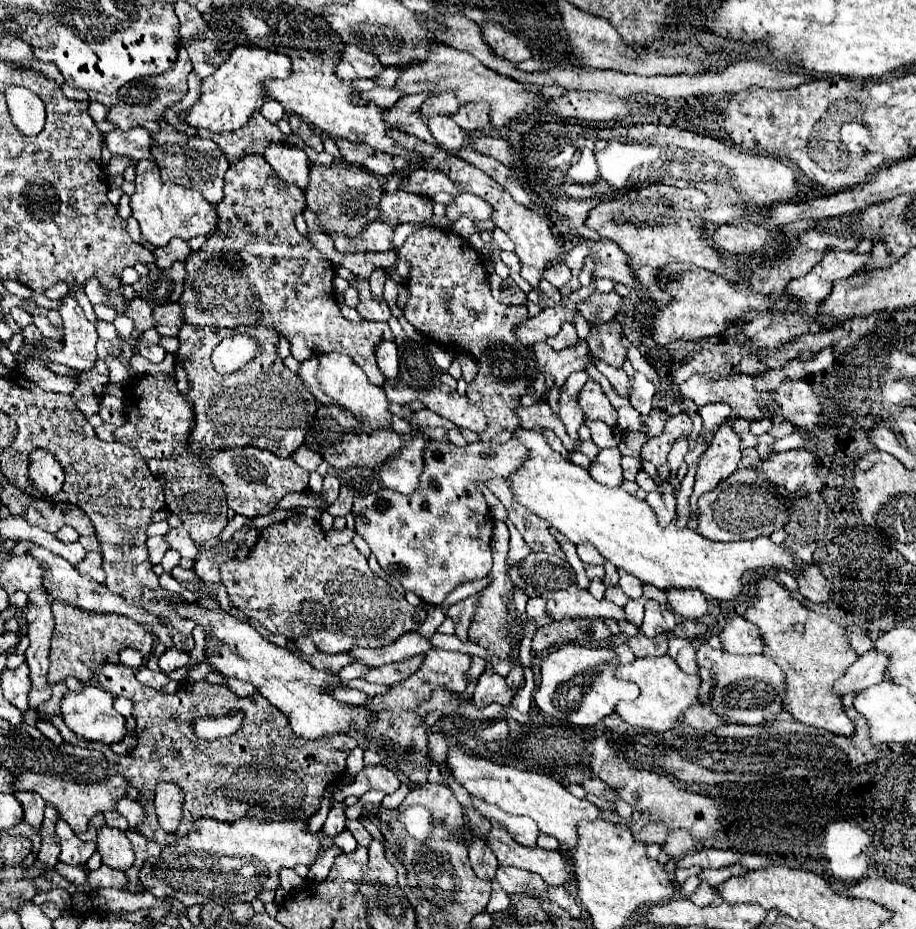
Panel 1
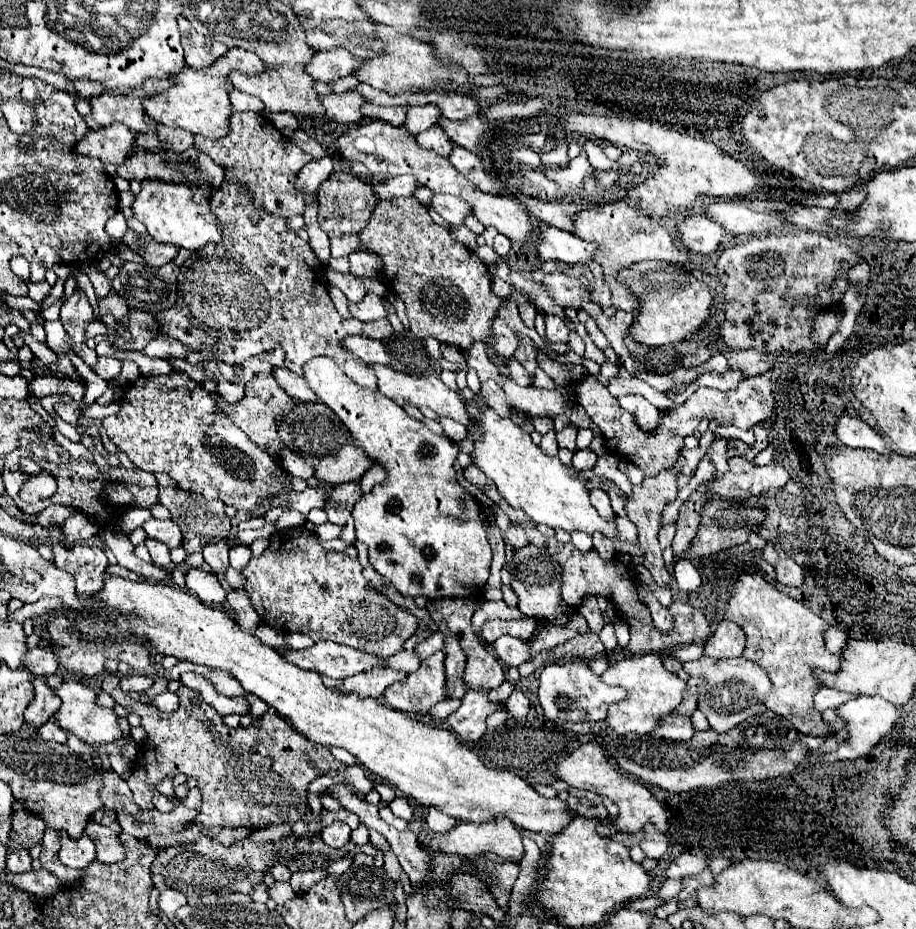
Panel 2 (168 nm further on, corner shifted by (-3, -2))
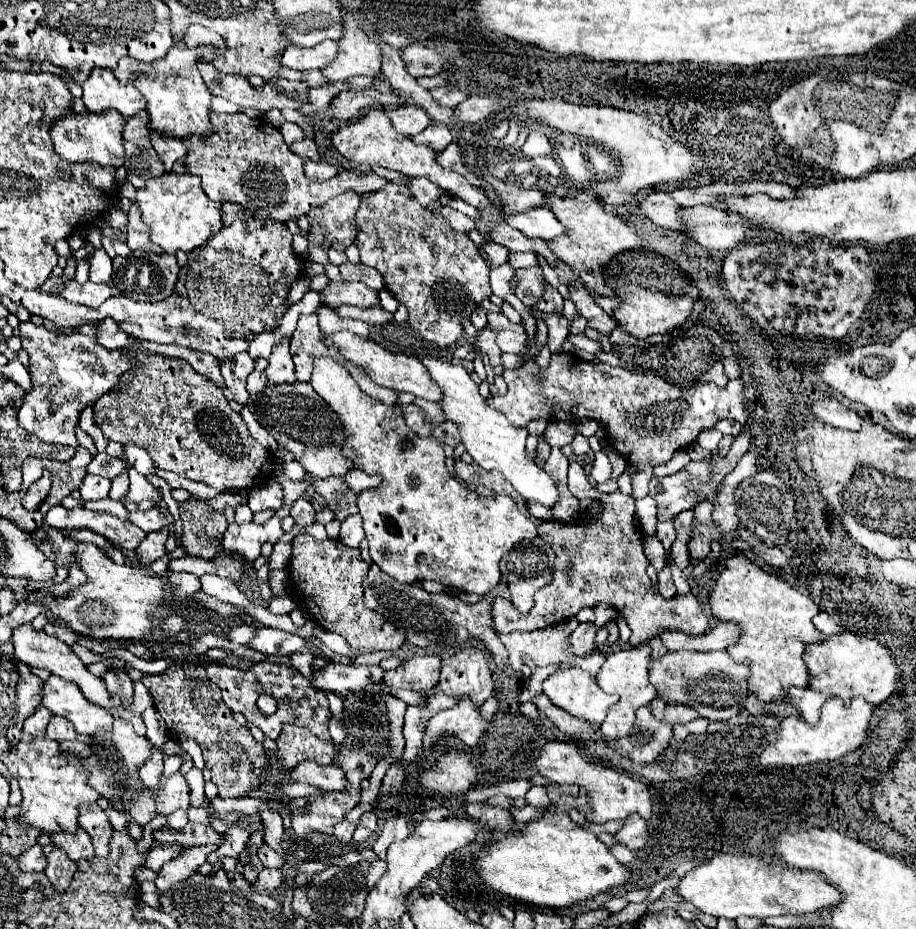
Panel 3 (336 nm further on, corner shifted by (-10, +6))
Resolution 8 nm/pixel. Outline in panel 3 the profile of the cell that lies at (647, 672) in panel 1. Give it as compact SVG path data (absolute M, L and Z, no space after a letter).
M638 645L632 649L620 649L616 653L610 653L602 665L602 669L596 675L596 683L602 691L606 693L618 693L620 699L616 705L612 705L608 709L606 719L600 725L600 733L606 739L620 739L626 737L634 731L634 713L636 709L650 705L652 699L656 697L656 689L652 689L650 681L648 681L648 663L650 659L650 645Z

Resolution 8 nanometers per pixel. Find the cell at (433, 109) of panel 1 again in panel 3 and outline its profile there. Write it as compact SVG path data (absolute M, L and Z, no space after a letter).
M404 105L404 107L392 109L392 111L388 111L388 117L390 117L394 129L404 137L412 137L432 123L428 113L424 109L420 109L418 105Z

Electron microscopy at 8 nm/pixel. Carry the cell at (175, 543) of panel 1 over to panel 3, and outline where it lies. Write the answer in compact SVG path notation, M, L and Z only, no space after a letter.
M160 507L160 509L150 509L150 511L130 511L130 521L140 527L144 533L150 533L150 531L156 531L156 529L162 529L162 527L168 527L174 523L174 517L168 513L168 509Z

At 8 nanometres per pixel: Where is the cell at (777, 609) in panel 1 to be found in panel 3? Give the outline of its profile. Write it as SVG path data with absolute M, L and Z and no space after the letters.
M734 555L726 561L726 569L720 573L716 579L716 585L712 587L710 593L710 611L718 621L728 621L734 619L740 625L740 639L736 645L728 647L728 655L736 663L744 663L750 667L750 677L748 677L748 689L762 701L778 701L782 699L784 691L790 687L808 687L808 669L802 661L804 653L804 641L820 641L824 635L814 629L812 617L820 613L816 603L792 589L788 583L778 579L776 575L770 575L762 571L758 565L754 565L748 557L744 555Z

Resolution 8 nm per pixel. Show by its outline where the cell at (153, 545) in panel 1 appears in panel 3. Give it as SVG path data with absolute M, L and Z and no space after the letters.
M160 529L154 533L148 533L144 537L144 541L136 547L136 555L138 555L138 563L142 567L148 567L152 561L160 559L166 555L164 551L164 543L168 539L168 529Z

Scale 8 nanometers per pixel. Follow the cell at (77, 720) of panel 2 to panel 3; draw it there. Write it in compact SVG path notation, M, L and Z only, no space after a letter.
M50 675L50 679L44 681L42 705L52 715L66 717L78 735L92 735L96 729L112 727L112 715L106 709L88 705L78 685L72 685L72 681L64 681L56 675Z

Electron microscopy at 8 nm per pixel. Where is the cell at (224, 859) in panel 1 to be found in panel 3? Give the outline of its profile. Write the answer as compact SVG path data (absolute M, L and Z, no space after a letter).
M156 845L156 847L150 847L150 851L146 853L146 859L144 859L144 867L150 867L154 873L158 873L160 867L166 861L174 859L180 851L182 851L182 847L178 847L178 845L168 845L168 847Z

